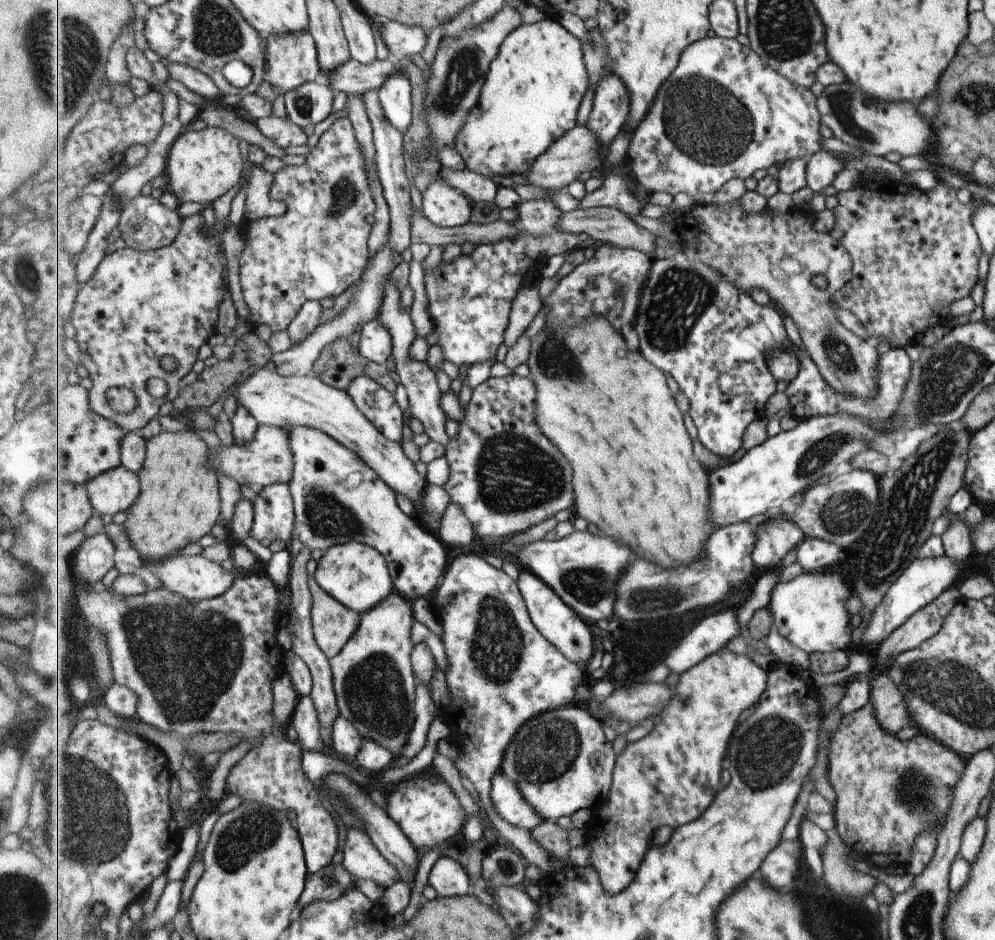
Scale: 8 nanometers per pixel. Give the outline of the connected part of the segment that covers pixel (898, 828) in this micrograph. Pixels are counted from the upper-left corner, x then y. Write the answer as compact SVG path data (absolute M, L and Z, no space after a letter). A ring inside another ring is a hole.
M871 702L842 716L829 742L827 778L834 792L831 813L837 836L845 843L849 853L855 853L876 867L885 869L905 865L911 858L911 844L917 834L931 830L937 836L941 832L951 808L953 788L965 770L965 763L959 754L951 752L927 734L919 732L905 741L899 740L895 734L887 734L887 730L879 728Z

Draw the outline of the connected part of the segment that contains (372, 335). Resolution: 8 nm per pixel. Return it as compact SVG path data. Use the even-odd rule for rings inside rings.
M371 320L360 331L358 350L370 361L386 364L393 353L393 341L389 329L379 320Z

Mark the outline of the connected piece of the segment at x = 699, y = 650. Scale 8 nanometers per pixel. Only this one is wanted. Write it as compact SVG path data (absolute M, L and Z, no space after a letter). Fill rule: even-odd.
M727 610L721 614L707 616L701 624L681 642L679 648L673 650L669 660L665 662L669 670L675 674L683 674L703 658L714 655L726 648L727 642L735 637L741 637L739 626L739 610Z

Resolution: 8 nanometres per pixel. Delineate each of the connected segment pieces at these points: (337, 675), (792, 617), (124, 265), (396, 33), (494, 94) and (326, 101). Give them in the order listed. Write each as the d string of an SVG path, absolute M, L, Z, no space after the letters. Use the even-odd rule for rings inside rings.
M396 591L391 592L383 602L364 613L358 631L350 642L335 658L330 658L341 714L353 723L363 738L375 740L395 756L401 754L403 748L406 748L407 740L410 740L417 719L417 680L414 677L412 664L414 645L411 642L411 628L415 628L416 620L415 608L412 606L413 604L405 600L401 594Z
M803 571L799 576L775 586L767 610L781 634L801 650L809 654L832 650L847 652L852 649L851 615L845 610L845 602L851 596L849 586L839 574Z
M200 213L185 217L179 236L177 236L175 242L171 244L171 246L166 246L165 248L147 252L141 252L129 246L125 246L123 249L116 249L113 253L106 255L101 261L97 272L93 275L93 278L82 285L82 288L79 291L78 302L73 311L71 340L76 341L81 350L81 363L85 369L85 381L90 387L90 405L97 414L100 414L109 420L115 420L115 424L121 426L123 430L136 430L136 432L138 432L140 428L143 428L143 426L149 422L149 420L153 420L153 418L159 414L161 406L165 406L167 402L173 402L179 394L181 394L183 389L181 380L193 370L193 364L195 364L195 361L199 358L199 348L207 343L207 340L209 340L211 335L218 332L219 310L221 310L221 304L223 304L223 300L225 300L225 272L227 272L227 260L224 255L221 235L217 234L214 226L210 228L207 233L204 233L204 222L205 218L203 218ZM165 356L172 356L177 361L177 368L175 368L173 372L167 372L167 370L163 368L161 360L163 360ZM149 378L159 378L163 380L167 385L167 394L163 397L151 396L146 388L147 380L149 380ZM111 388L129 388L129 390L133 390L135 396L137 396L137 402L139 402L137 410L133 410L131 414L121 413L117 417L113 408L109 406L109 400L107 400L107 392L109 392Z
M388 20L379 25L379 36L395 61L404 62L427 48L427 32L420 26Z
M555 20L522 24L511 32L503 42L498 58L491 63L479 102L467 114L455 140L454 148L462 157L465 168L487 178L526 175L539 156L563 138L563 134L577 128L579 110L591 83L584 57L581 41Z
M307 82L284 95L287 117L303 128L321 124L333 112L335 95L324 82Z

